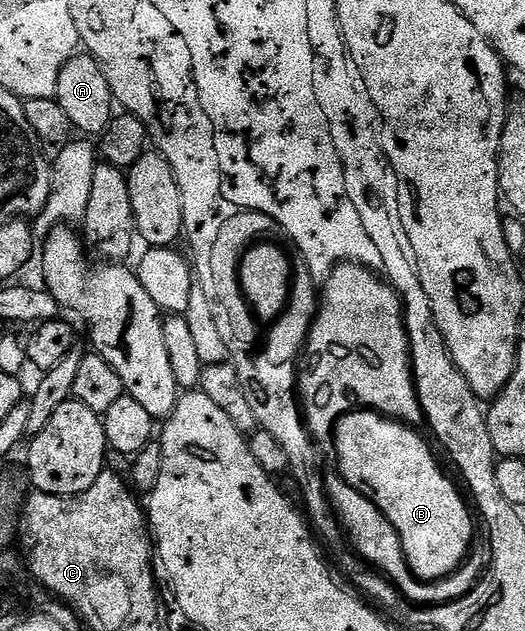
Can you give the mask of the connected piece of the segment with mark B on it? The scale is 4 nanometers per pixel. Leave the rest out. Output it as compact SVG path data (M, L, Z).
M367 409L349 411L347 415L343 415L340 420L336 422L334 428L334 440L336 439L336 461L334 461L334 463L335 466L339 468L341 477L349 483L350 486L353 486L354 489L364 494L369 501L373 502L382 514L384 514L390 521L390 525L394 525L394 529L397 530L397 533L401 537L401 547L404 550L406 559L408 560L409 569L413 571L419 579L425 581L437 581L444 580L449 575L454 574L459 570L461 564L468 558L469 551L472 550L472 542L474 538L474 524L472 525L473 512L470 510L470 507L470 512L468 512L468 507L464 504L464 499L460 496L459 489L456 488L446 476L444 476L443 469L436 464L436 459L432 456L432 451L428 448L427 441L424 440L420 434L421 432L417 430L417 428L409 427L406 423L399 423L397 419L387 418L374 411Z

